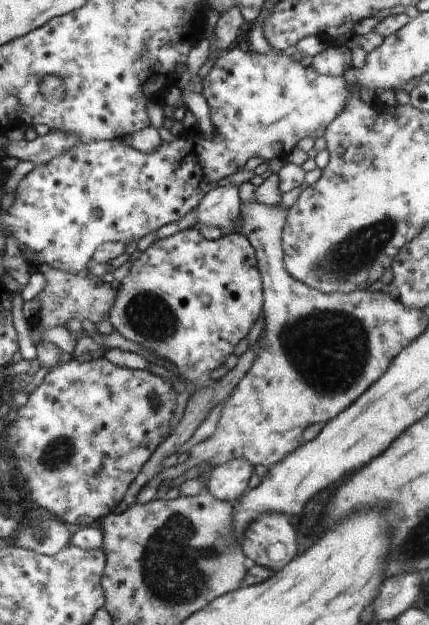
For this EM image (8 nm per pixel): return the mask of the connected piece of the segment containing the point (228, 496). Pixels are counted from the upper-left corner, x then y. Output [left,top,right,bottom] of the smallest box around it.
[206,458,254,501]

